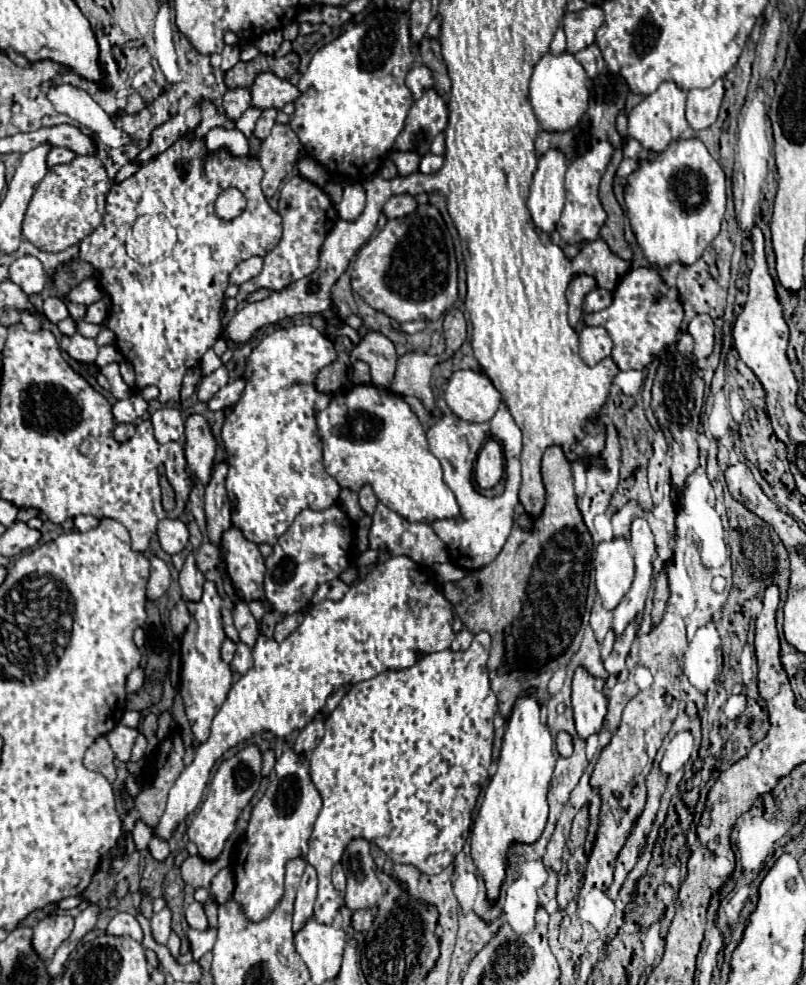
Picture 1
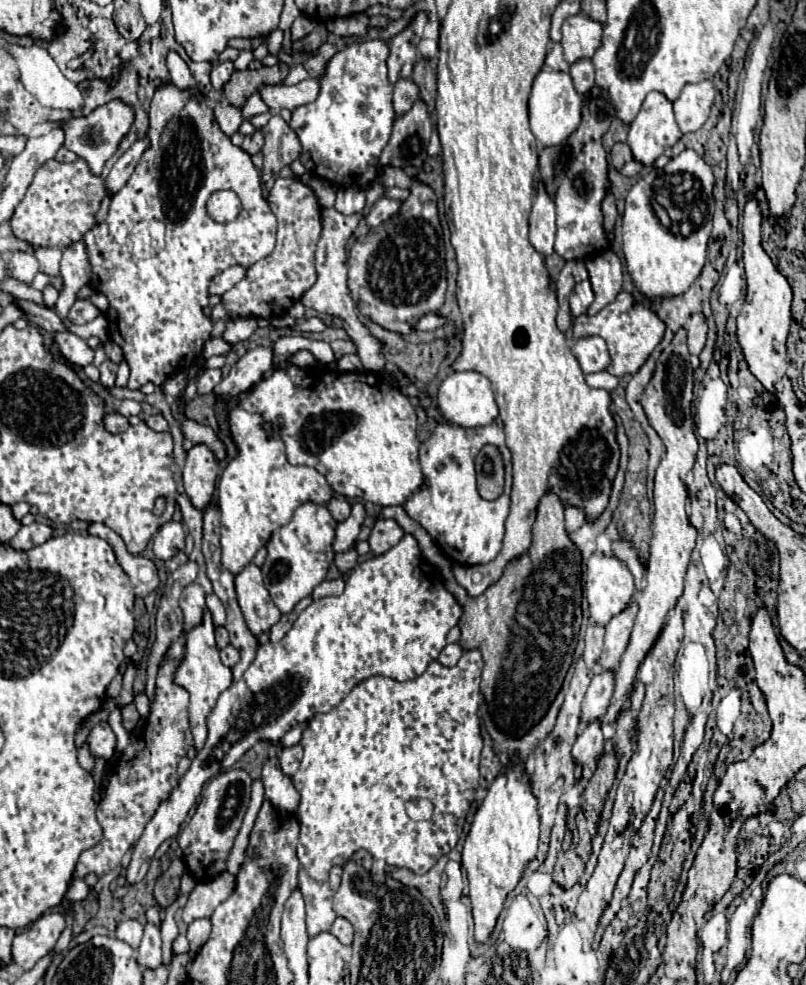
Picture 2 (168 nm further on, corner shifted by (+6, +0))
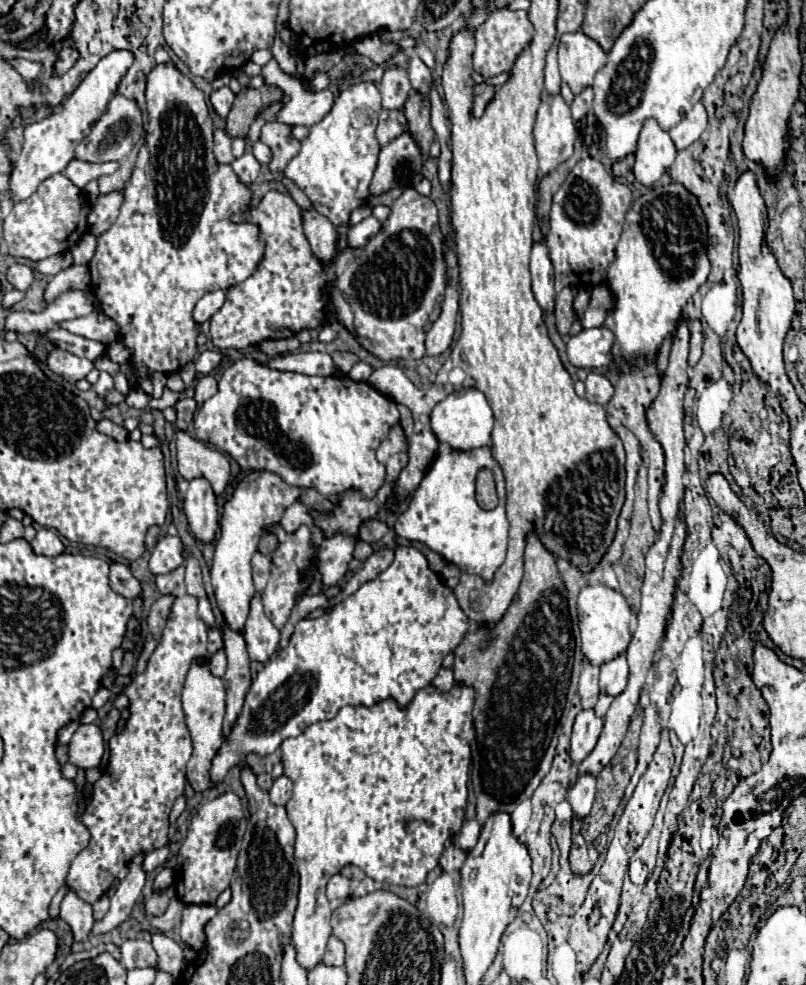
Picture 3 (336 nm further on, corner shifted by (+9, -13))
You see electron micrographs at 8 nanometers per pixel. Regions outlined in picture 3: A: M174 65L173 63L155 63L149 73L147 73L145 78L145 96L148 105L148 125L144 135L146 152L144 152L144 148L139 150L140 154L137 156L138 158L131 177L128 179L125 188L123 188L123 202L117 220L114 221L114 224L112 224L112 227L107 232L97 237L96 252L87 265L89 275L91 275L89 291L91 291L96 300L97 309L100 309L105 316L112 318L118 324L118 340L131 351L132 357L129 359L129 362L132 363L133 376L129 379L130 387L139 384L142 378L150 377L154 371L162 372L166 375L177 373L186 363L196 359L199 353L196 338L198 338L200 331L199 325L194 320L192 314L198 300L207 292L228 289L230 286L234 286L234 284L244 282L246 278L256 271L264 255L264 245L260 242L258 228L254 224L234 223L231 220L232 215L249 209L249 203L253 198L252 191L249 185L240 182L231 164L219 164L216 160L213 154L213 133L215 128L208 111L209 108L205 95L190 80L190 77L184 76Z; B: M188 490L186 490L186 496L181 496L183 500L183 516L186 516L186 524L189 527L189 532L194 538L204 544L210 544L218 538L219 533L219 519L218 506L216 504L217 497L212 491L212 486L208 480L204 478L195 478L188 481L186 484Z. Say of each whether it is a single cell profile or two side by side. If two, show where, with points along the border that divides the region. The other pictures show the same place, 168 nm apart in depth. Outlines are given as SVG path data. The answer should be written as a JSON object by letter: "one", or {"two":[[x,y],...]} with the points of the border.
{"A":"one","B":"one"}

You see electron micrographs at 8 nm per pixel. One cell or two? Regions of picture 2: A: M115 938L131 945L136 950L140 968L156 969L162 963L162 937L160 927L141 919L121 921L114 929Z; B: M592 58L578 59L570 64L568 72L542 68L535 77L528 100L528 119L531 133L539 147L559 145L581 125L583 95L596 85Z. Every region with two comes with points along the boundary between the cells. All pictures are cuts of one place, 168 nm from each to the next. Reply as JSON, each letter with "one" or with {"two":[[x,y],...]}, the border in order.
{"A":{"two":[[143,921],[142,936],[136,949]]},"B":{"two":[[568,71],[574,88],[582,96]]}}

